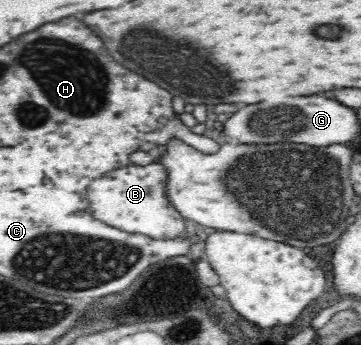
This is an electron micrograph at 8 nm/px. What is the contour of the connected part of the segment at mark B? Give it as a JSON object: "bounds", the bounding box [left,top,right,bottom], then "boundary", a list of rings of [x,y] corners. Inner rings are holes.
{"bounds":[84,162,186,241],"boundary":[[[158,162],[145,166],[131,164],[94,180],[84,195],[85,209],[98,220],[124,232],[158,241],[175,240],[184,235],[186,222],[167,202],[163,194],[164,185],[165,172]]]}

